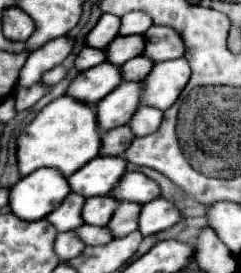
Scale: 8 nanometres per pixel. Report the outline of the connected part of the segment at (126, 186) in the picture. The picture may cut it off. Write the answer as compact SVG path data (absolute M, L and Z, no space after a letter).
M125 173L121 183L113 187L109 193L117 201L131 201L131 203L149 203L159 197L159 187L155 181L147 179L141 173Z

